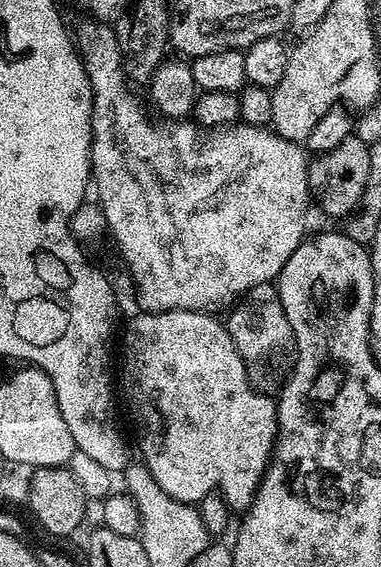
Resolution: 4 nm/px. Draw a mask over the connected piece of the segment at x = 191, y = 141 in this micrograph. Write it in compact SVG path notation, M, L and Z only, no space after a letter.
M92 16L86 19L77 30L75 26L75 41L93 89L91 182L108 233L113 233L137 285L138 307L145 312L224 311L251 288L273 282L283 264L291 260L291 252L306 239L305 213L309 206L311 210L310 159L298 143L261 126L234 124L206 132L192 120L152 122L126 78L114 27Z

